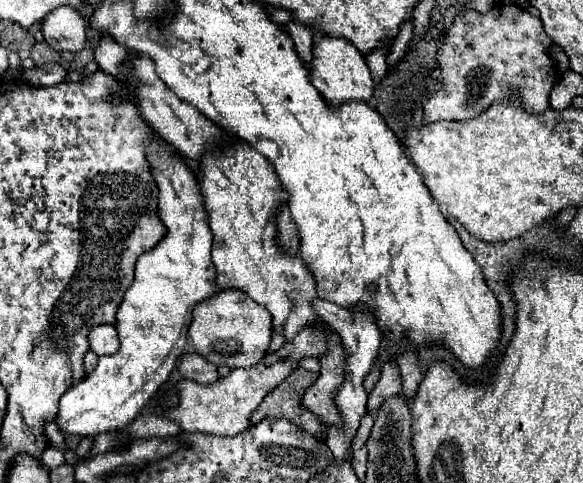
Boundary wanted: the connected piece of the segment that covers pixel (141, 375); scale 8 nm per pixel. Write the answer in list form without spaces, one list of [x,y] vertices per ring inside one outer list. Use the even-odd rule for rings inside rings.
[[[164,140],[160,146],[148,146],[146,152],[160,188],[158,214],[168,232],[156,248],[142,254],[136,262],[134,282],[116,314],[120,350],[112,356],[100,356],[96,370],[60,398],[56,426],[64,436],[94,438],[96,434],[118,432],[132,424],[170,380],[188,342],[194,306],[218,292],[214,284],[216,270],[210,260],[212,232],[194,174]]]

